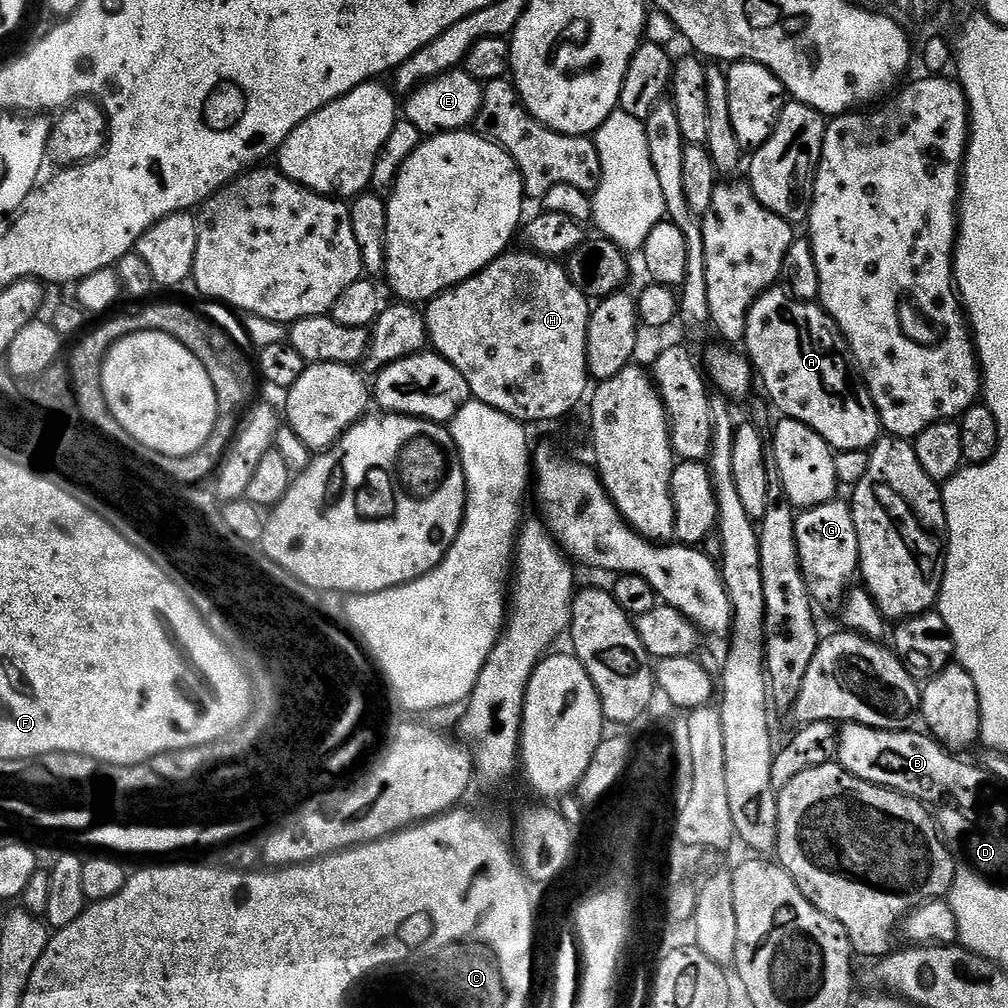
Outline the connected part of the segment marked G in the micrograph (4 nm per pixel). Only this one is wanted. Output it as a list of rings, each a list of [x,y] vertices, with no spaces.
[[[837,498],[822,506],[803,509],[796,517],[796,541],[802,574],[813,605],[817,609],[839,609],[853,583],[851,580],[857,579],[860,567],[858,530],[854,530],[851,503]]]

